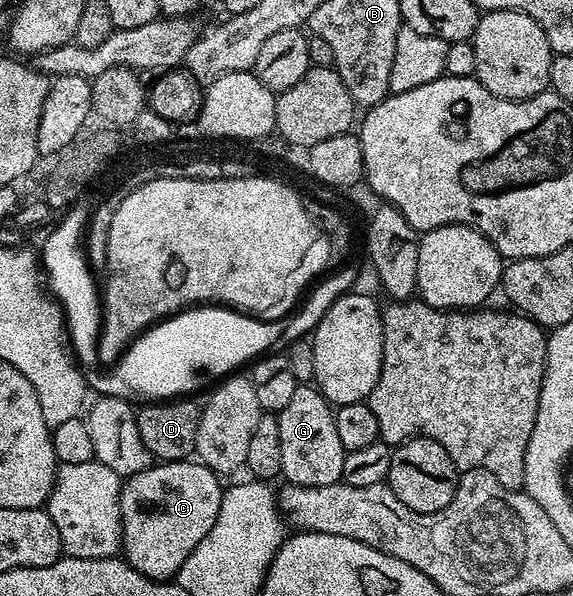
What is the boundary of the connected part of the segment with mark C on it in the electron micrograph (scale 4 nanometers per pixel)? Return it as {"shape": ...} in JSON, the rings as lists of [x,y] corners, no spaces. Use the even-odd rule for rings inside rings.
{"shape":[[[162,461],[157,465],[151,465],[147,471],[129,476],[123,482],[122,492],[120,493],[120,517],[122,518],[122,546],[120,551],[130,567],[136,569],[142,575],[147,575],[149,579],[173,580],[178,574],[180,565],[184,565],[184,561],[188,561],[188,553],[192,549],[196,549],[196,545],[200,545],[200,541],[204,541],[204,537],[208,537],[208,529],[212,529],[212,525],[216,525],[216,517],[220,513],[220,501],[224,490],[223,484],[220,485],[218,482],[220,482],[219,476],[209,467],[204,466],[201,461]]]}

